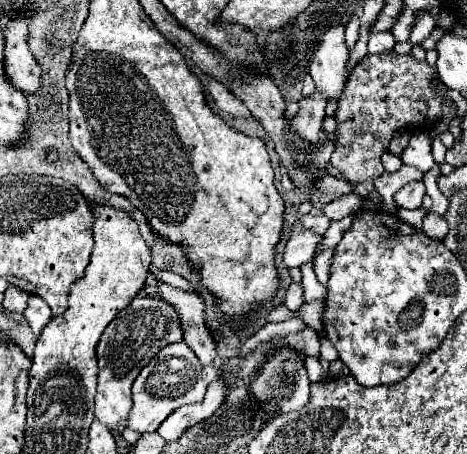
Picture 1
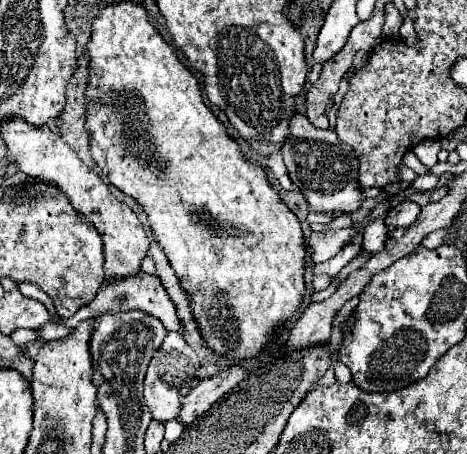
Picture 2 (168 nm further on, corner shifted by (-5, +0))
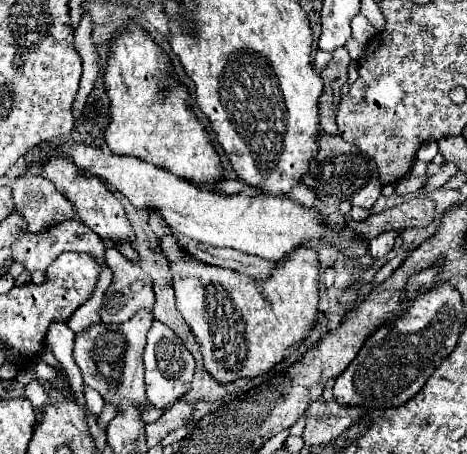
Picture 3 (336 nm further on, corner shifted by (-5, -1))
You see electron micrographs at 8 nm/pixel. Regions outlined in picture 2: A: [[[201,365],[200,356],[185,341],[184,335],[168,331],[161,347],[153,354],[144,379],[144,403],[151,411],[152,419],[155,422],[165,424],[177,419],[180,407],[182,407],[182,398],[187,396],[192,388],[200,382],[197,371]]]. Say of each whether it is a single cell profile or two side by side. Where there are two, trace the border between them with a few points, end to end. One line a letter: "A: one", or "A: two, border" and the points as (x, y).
A: one

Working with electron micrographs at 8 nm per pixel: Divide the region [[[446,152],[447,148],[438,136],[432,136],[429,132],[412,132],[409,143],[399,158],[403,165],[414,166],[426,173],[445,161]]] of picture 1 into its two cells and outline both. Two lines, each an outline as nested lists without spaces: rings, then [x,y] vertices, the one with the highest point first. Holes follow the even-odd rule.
[[[412,132],[406,149],[399,157],[403,165],[414,166],[423,173],[432,171],[437,165],[432,155],[432,139],[429,132]]]
[[[433,136],[432,140],[432,155],[434,157],[434,161],[440,166],[440,164],[445,161],[447,148],[443,145],[438,136]]]

